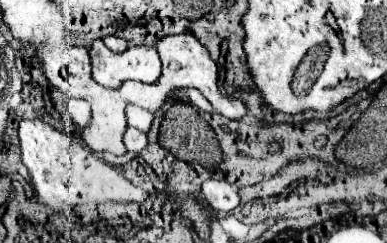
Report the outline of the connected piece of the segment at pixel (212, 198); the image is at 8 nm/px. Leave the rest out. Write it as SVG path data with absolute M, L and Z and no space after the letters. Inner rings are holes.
M210 178L202 183L201 189L205 201L212 206L214 212L228 214L240 204L238 192L226 180Z

